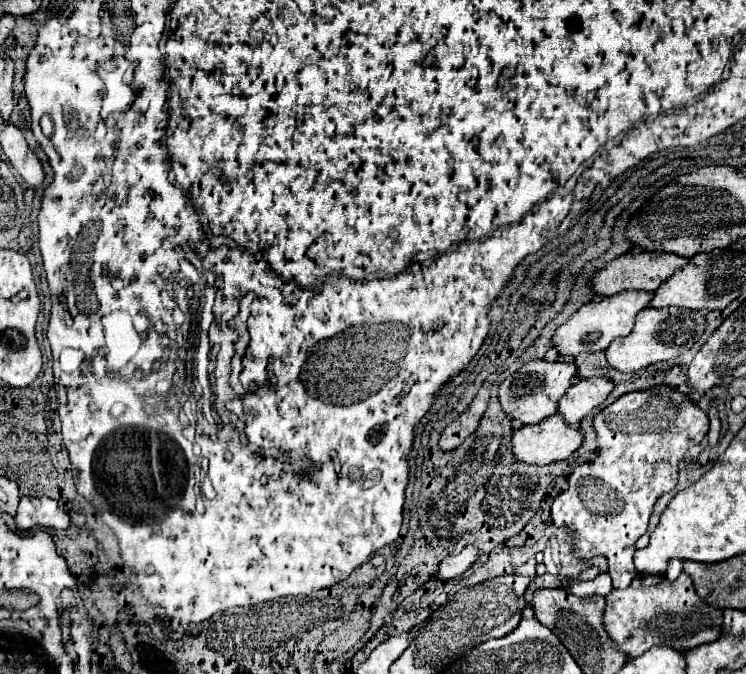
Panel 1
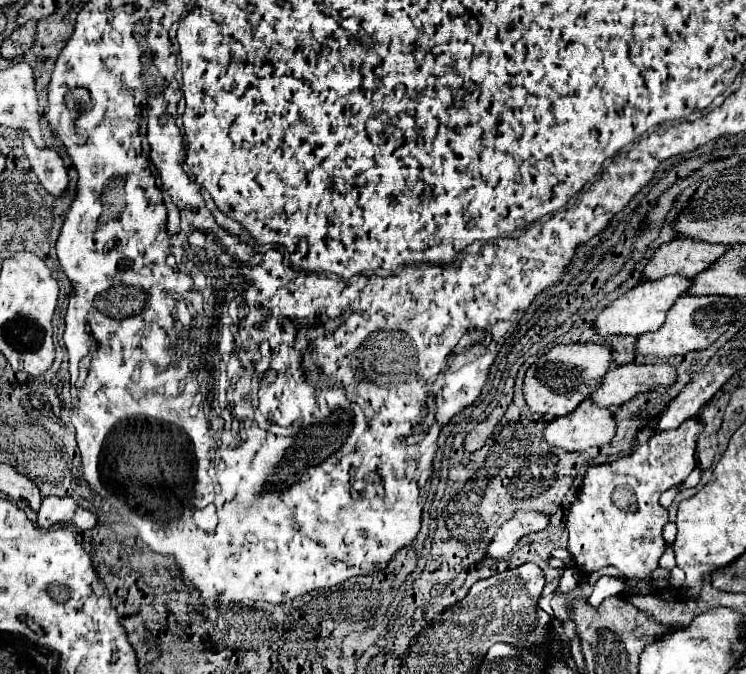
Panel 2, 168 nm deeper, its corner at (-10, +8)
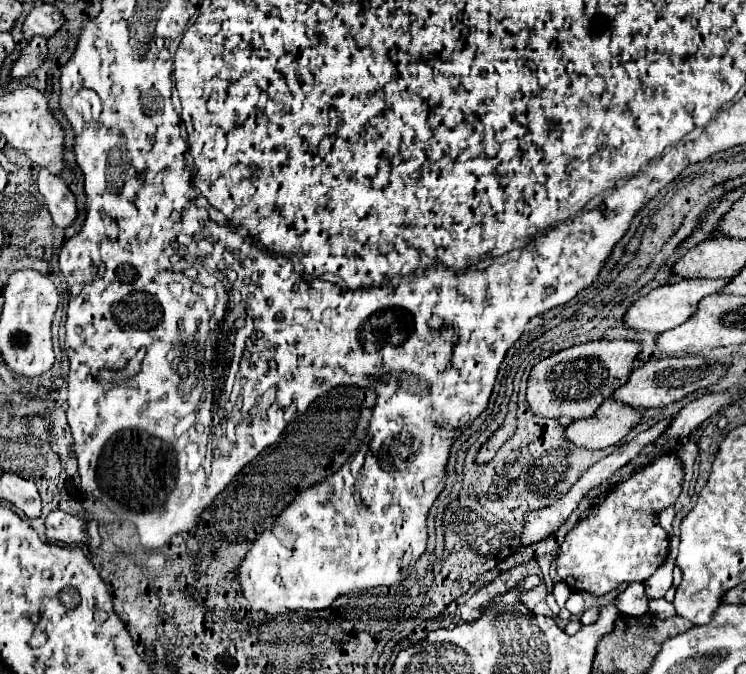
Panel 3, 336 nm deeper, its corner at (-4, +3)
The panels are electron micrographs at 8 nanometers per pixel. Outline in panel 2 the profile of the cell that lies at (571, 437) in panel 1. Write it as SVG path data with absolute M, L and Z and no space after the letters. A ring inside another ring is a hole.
M584 400L572 414L554 418L544 428L544 440L566 452L586 450L590 446L608 444L614 436L614 418L610 410L598 408L592 400Z

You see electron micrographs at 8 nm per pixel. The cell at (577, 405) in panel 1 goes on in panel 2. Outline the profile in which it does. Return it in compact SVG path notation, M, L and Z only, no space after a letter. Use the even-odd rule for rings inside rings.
M664 362L612 366L602 378L602 384L590 396L590 400L600 408L614 410L622 406L626 400L630 400L634 394L652 390L660 384L668 388L674 380L676 370Z

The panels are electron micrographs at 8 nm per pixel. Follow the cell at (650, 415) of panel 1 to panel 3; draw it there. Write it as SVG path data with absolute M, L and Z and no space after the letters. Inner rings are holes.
M658 455L650 465L636 471L628 481L618 483L606 497L602 497L592 511L592 515L584 517L576 529L572 529L566 541L558 549L558 575L570 585L574 591L588 591L596 597L610 593L622 583L646 581L668 557L668 533L660 527L658 515L676 503L682 485L682 467L676 455Z

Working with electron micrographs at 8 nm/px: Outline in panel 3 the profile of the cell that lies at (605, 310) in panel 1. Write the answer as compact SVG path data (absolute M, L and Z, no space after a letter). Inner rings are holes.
M676 279L664 287L654 289L652 293L648 293L646 297L638 299L626 313L624 317L624 325L630 329L644 329L644 331L652 331L652 333L664 333L672 327L682 325L686 319L690 319L696 309L700 299L704 299L706 295L712 293L720 293L724 289L724 285L728 285L730 279Z

